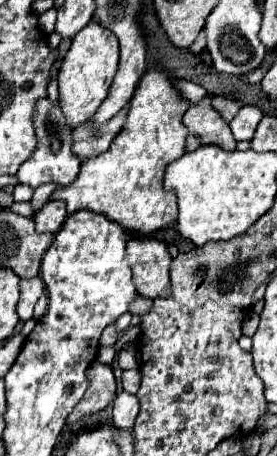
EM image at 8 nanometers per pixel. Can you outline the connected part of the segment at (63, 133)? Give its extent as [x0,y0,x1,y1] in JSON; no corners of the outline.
[17,98,81,188]

